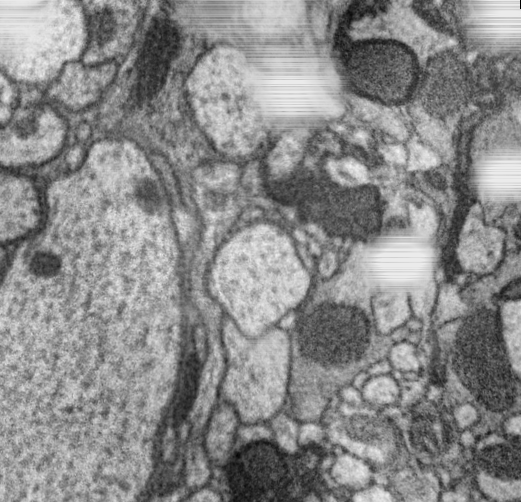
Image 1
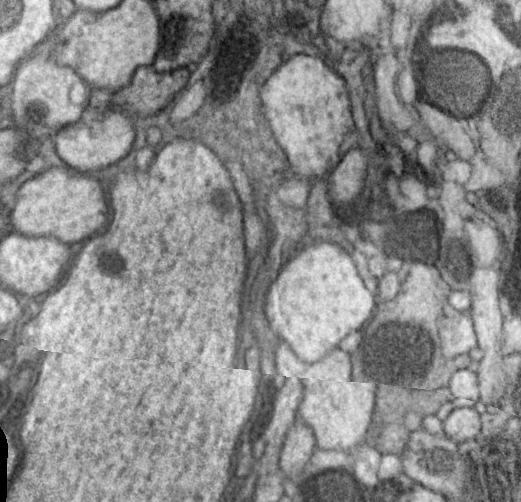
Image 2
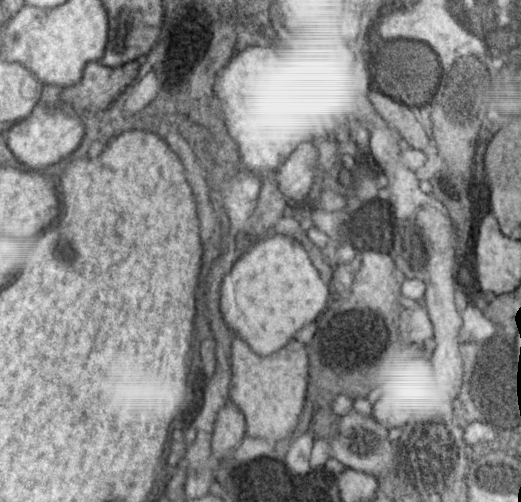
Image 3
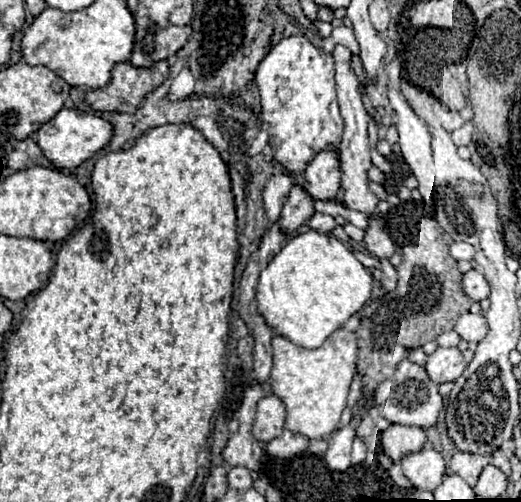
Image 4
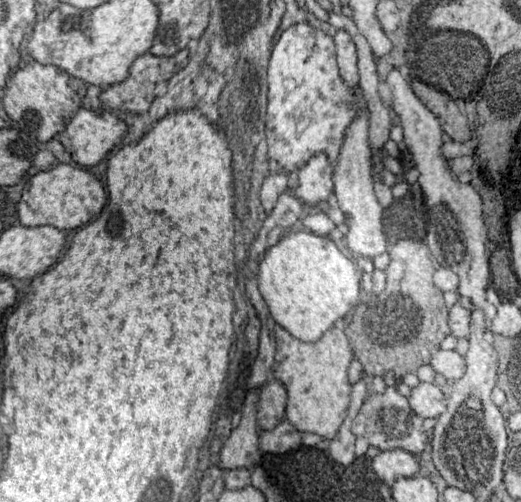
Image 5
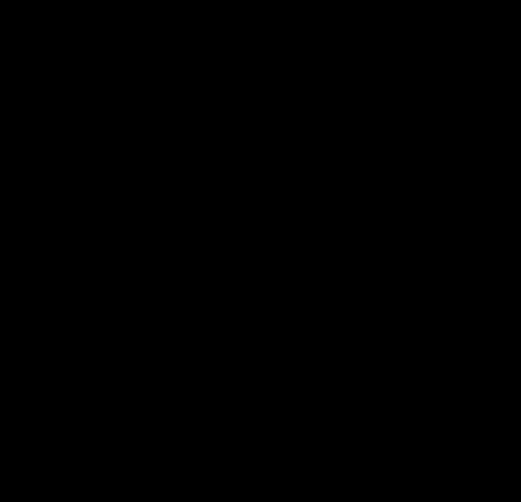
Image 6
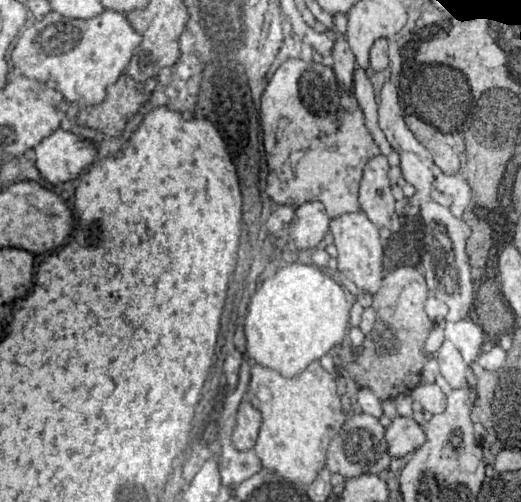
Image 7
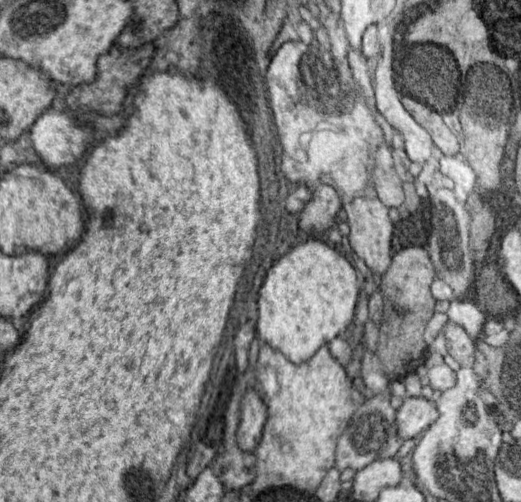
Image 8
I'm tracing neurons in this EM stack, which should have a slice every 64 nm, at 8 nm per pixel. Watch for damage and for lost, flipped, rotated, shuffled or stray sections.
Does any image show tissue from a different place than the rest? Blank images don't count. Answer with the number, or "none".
none

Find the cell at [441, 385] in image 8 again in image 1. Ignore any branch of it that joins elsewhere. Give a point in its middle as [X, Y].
[407, 358]

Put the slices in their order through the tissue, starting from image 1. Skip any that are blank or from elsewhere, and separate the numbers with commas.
1, 2, 3, 4, 5, 7, 8

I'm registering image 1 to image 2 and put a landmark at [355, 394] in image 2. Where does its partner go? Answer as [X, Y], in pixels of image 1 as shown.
[273, 368]

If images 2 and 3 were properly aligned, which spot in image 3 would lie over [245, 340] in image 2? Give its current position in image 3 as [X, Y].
[200, 332]

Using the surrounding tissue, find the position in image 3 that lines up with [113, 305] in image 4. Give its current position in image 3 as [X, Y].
[81, 300]

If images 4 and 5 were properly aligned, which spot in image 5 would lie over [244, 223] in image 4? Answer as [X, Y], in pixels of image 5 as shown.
[238, 215]

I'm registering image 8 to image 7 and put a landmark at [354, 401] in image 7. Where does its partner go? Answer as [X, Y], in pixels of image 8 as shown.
[364, 386]

